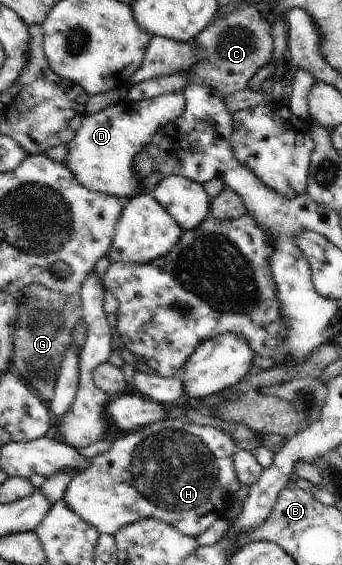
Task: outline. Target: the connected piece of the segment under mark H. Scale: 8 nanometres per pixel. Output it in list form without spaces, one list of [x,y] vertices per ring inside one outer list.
[[[166,418],[139,431],[123,434],[109,451],[92,458],[91,465],[69,482],[63,501],[101,533],[115,535],[124,525],[152,517],[196,538],[220,517],[225,518],[226,504],[242,486],[233,463],[238,449],[225,430],[225,427],[220,430],[196,425],[184,418]]]

